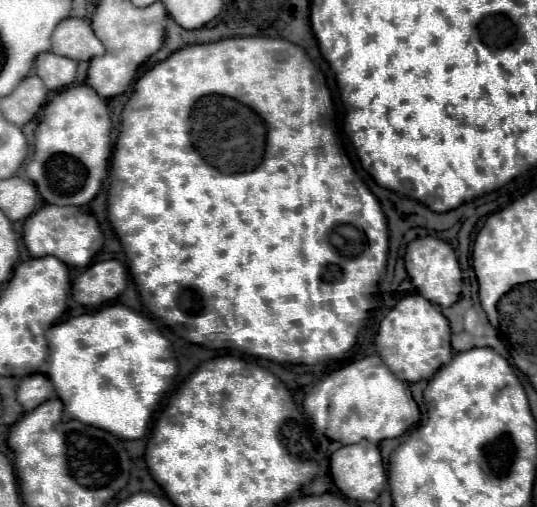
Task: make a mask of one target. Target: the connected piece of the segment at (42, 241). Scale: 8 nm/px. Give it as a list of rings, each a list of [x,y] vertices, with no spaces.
[[[47,204],[25,220],[23,240],[33,258],[51,254],[51,256],[57,256],[67,266],[83,268],[91,262],[95,252],[103,246],[103,232],[95,216],[89,212],[89,208],[65,208],[65,206]]]

